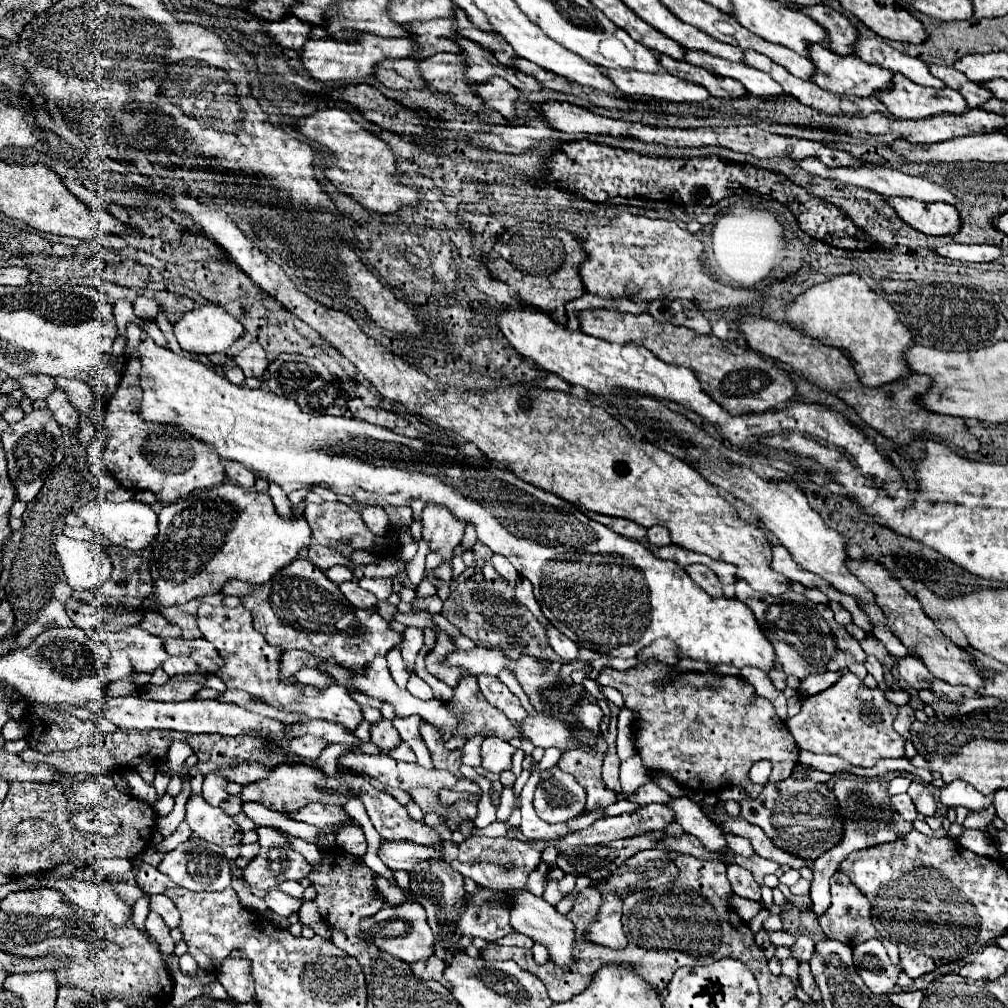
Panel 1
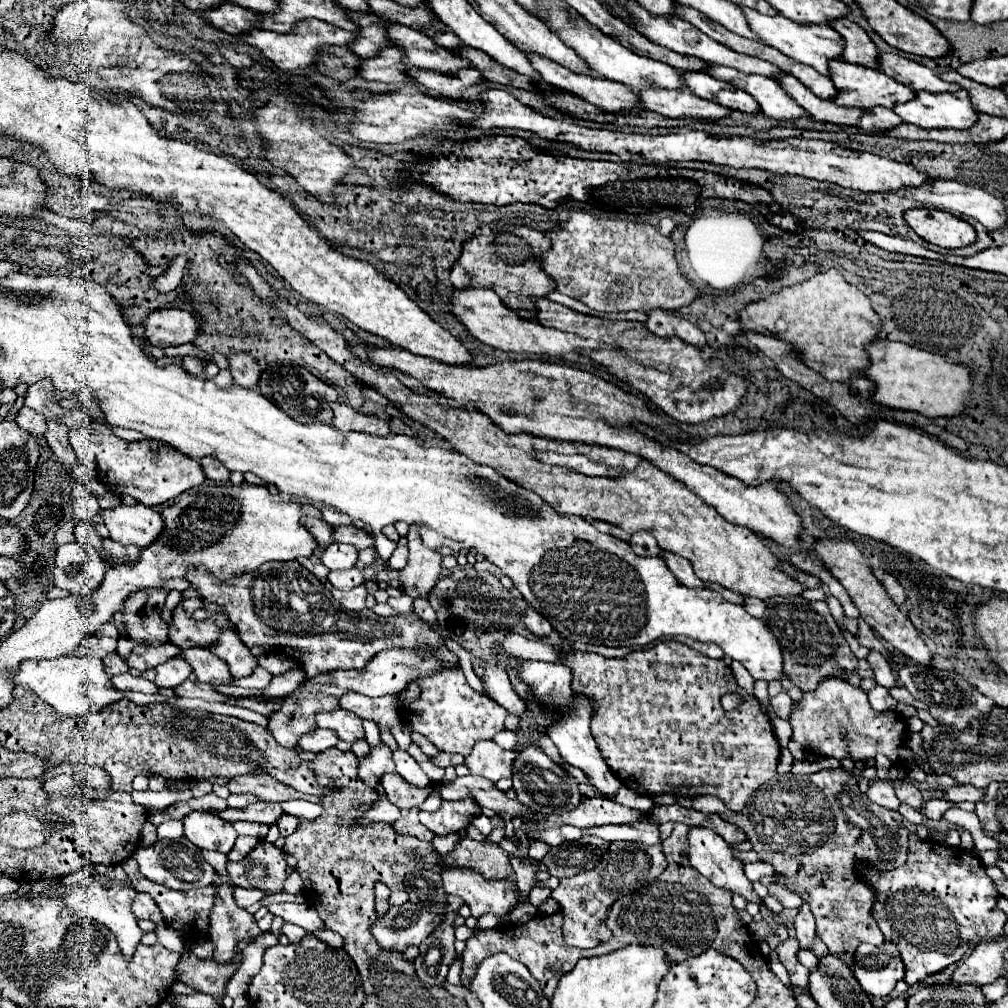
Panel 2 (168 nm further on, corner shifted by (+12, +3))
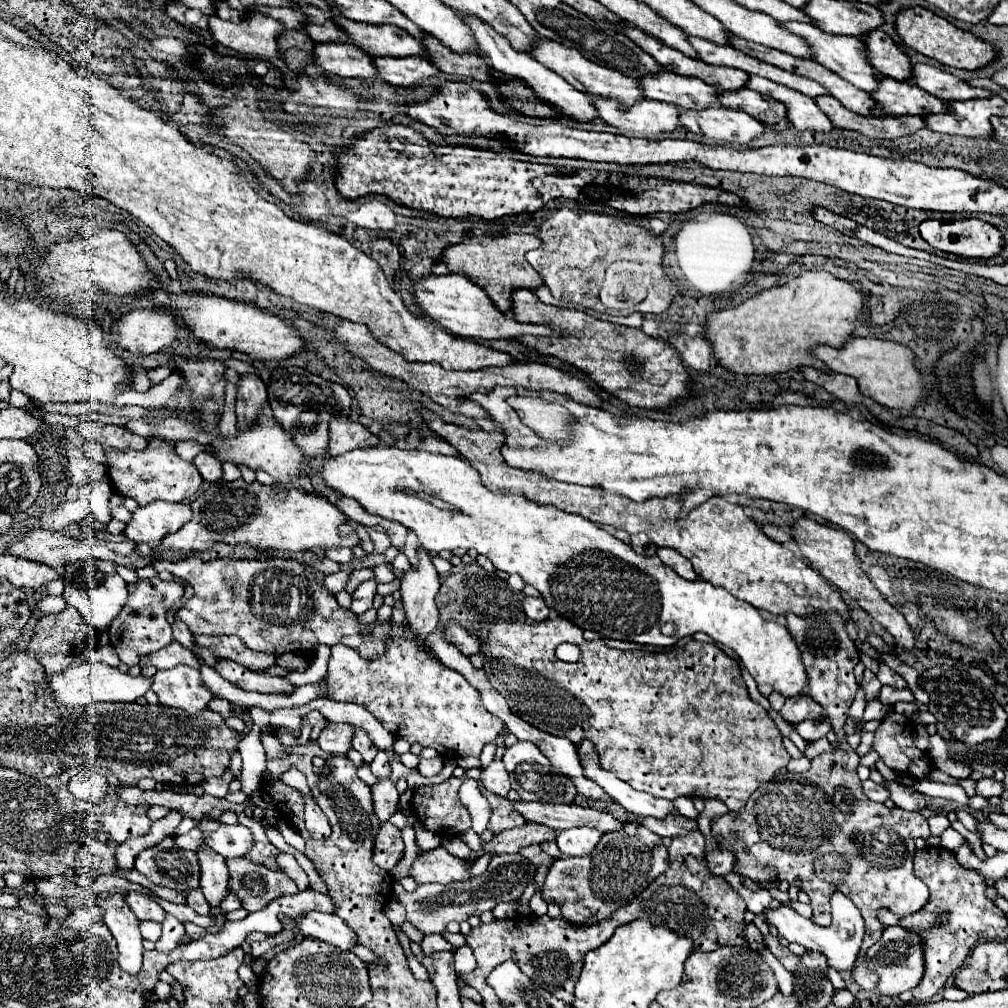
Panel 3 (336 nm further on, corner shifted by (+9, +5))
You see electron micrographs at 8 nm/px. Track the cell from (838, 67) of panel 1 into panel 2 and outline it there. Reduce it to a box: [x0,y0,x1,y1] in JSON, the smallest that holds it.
[831,60,915,110]

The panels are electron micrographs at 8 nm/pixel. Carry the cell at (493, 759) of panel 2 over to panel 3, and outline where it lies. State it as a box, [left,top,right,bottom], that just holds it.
[480,758,510,796]

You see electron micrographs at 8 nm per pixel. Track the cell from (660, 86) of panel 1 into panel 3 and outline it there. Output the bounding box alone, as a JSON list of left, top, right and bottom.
[680,104,764,144]

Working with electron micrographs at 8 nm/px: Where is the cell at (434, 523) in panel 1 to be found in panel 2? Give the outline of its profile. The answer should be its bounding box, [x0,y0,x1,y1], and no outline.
[399,526,443,598]

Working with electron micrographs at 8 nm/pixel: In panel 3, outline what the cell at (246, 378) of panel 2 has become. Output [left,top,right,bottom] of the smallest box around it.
[236,374,268,426]

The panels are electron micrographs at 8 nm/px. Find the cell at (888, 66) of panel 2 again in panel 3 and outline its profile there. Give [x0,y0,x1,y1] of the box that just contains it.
[908,64,992,100]

